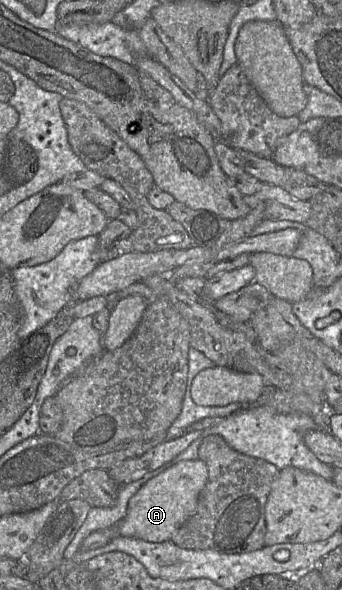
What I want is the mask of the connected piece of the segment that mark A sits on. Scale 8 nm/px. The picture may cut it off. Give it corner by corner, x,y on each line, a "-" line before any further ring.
197,460
181,461
145,483
128,502
125,517
115,526
94,531
80,546
80,552
95,550
116,536
138,538
147,542
170,541
176,530
189,520
197,509
198,497
208,478
206,464

